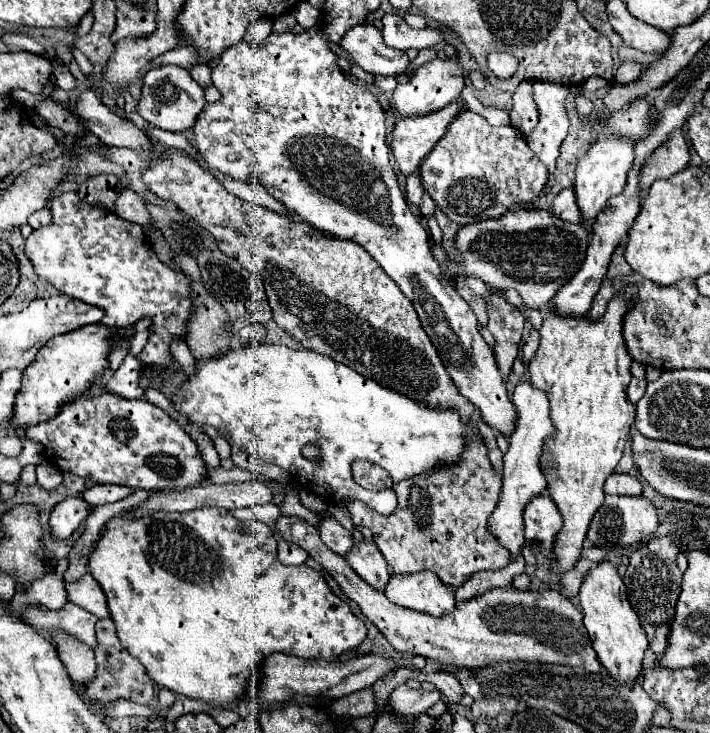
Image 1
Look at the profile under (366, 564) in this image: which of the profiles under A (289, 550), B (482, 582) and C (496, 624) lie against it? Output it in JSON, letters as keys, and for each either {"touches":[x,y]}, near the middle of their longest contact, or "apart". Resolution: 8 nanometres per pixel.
{"A":"apart","B":"apart","C":{"touches":[361,577]}}

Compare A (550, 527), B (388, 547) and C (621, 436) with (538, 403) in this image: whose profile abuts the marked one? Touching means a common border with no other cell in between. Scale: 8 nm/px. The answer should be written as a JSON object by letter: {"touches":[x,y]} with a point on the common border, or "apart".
{"A":{"touches":[523,516]},"B":{"touches":[489,518]},"C":{"touches":[547,438]}}

